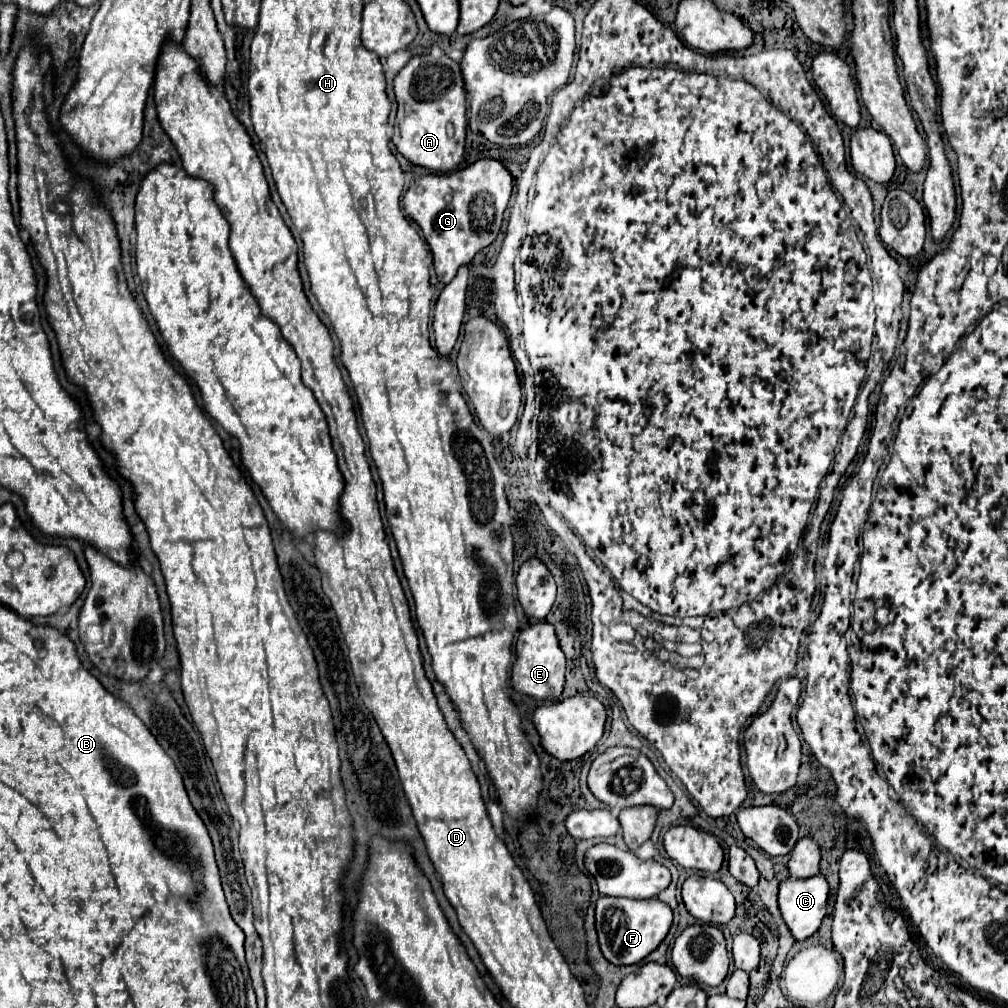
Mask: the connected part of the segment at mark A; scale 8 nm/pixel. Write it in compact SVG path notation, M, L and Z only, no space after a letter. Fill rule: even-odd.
M413 56L407 66L395 76L393 80L395 98L397 98L397 120L395 120L395 132L393 142L397 150L411 160L417 166L429 168L431 172L449 172L453 170L461 158L465 148L465 130L467 130L467 90L463 88L463 74L457 62L453 62L449 56L433 58L433 56Z

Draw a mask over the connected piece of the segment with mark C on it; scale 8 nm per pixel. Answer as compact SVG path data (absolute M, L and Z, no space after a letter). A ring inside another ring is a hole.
M821 874L805 880L787 878L779 884L779 908L795 940L815 934L827 914L829 886Z

